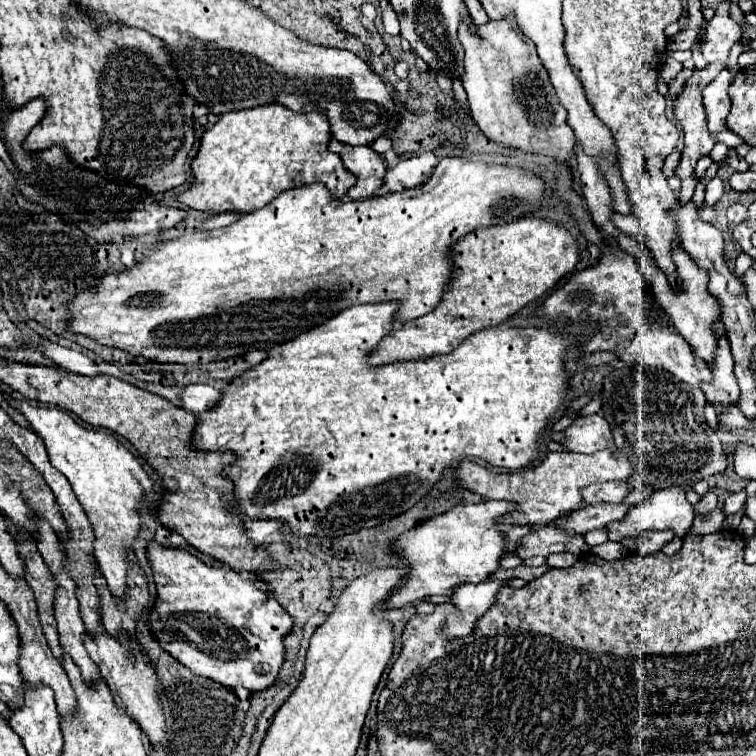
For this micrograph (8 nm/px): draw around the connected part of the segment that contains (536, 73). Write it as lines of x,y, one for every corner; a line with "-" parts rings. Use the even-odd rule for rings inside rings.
514,18
488,22
486,26
460,26
460,42
466,50
462,84
468,92
470,116
482,134
502,146
530,154
552,156
556,164
574,166
574,132
566,124
566,110
558,104
548,72
542,66
536,46
524,38

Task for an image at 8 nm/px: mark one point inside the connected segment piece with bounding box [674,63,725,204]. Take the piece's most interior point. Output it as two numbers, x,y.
688,108

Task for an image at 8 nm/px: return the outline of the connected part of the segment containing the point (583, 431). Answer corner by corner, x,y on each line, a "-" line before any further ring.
600,414
574,418
574,422
564,430
562,446
568,448
570,452
584,452
584,454
594,454
598,450
608,448
614,450
614,456
618,456
610,426

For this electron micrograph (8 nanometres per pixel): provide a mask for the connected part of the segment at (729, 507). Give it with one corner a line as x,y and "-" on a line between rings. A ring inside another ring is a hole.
744,490
742,492
734,492
734,494
730,494
726,498
722,510
724,510
724,514
736,514
736,512
740,512
744,508
744,504
746,504
746,492

